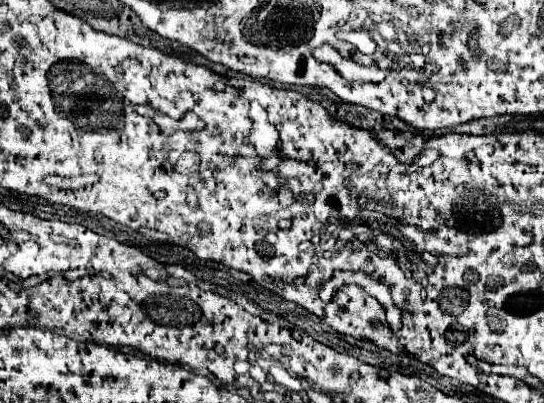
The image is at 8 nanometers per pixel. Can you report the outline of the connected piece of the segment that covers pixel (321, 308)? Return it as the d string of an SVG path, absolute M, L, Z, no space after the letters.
M305 284L295 288L293 294L285 294L285 300L289 300L289 298L293 298L295 304L303 306L306 310L313 310L313 314L317 314L318 317L325 318L325 304L329 304L329 302L322 302L317 290L310 290Z

